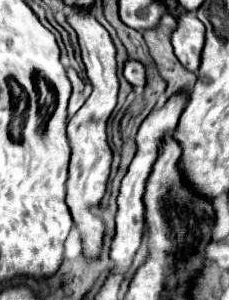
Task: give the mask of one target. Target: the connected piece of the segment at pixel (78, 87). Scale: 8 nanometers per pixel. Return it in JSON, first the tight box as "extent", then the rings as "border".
{"extent":[68,66,86,116],"border":[[[70,66],[68,68],[68,78],[72,82],[72,96],[70,96],[70,104],[68,104],[68,114],[74,116],[82,104],[86,102],[86,96],[84,96],[84,80],[78,76],[78,72]]]}

